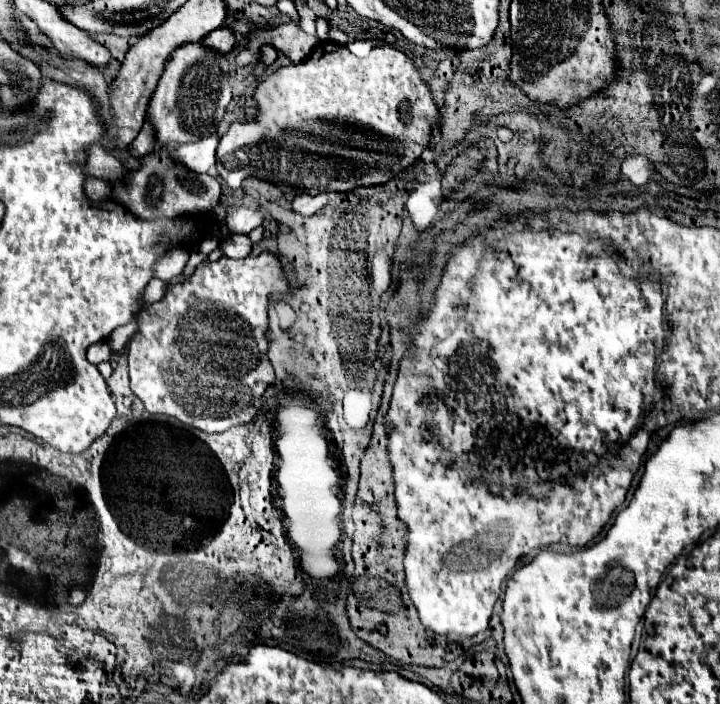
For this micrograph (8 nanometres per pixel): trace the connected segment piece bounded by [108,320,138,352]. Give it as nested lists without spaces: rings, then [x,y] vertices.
[[[136,320],[128,322],[126,326],[120,326],[120,328],[116,328],[116,330],[114,330],[114,336],[110,336],[110,340],[108,340],[110,348],[112,348],[114,352],[122,350],[122,348],[128,344],[128,340],[132,338],[132,334],[134,334],[136,330],[138,330],[138,326],[136,326]]]

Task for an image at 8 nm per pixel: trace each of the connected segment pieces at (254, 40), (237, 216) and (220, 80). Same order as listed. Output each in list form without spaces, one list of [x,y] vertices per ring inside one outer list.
[[[294,22],[280,24],[280,26],[270,28],[270,30],[254,30],[254,32],[250,32],[248,47],[236,56],[236,65],[244,67],[250,62],[258,62],[260,60],[260,48],[264,44],[274,46],[278,52],[286,54],[294,64],[298,64],[312,52],[316,42],[318,42],[316,36],[306,34]]]
[[[230,206],[230,212],[226,216],[226,224],[232,234],[250,234],[264,220],[266,220],[266,216],[262,212],[250,210],[250,208],[240,208],[240,206]]]
[[[190,42],[190,46],[178,46],[178,50],[170,54],[170,62],[166,62],[166,70],[162,72],[162,78],[158,80],[158,86],[146,110],[146,120],[154,130],[156,146],[172,148],[184,142],[198,142],[200,138],[214,134],[226,114],[226,106],[230,104],[230,100],[232,100],[232,86],[230,86],[228,58],[218,50],[206,48],[202,42]]]

